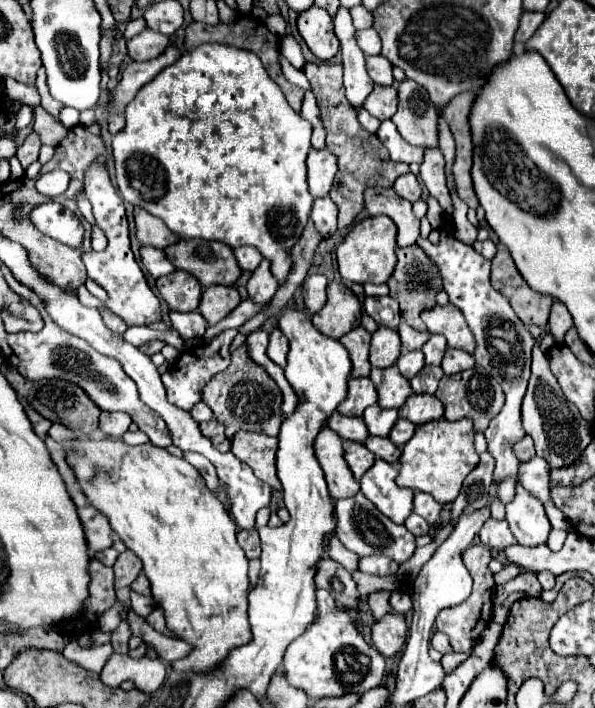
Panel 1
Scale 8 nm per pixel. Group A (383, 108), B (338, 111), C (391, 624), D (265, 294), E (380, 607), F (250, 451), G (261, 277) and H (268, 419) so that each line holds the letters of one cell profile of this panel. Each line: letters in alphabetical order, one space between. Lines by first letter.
A
B
C
D G
E
F
H

